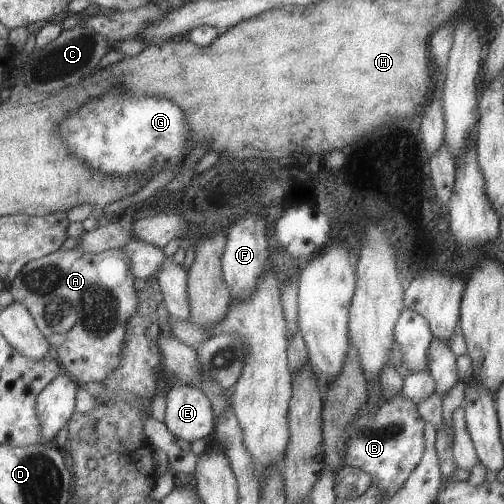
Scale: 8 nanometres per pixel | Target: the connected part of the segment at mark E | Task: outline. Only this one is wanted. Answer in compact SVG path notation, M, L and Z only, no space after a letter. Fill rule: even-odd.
M173 386L165 397L162 422L173 436L191 443L213 432L215 418L211 404L197 387Z

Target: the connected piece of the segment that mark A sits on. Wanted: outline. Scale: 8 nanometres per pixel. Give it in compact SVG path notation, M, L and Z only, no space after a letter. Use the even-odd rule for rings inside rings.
M59 248L55 252L23 264L8 291L14 302L27 308L37 330L57 352L59 364L63 366L65 373L78 386L82 386L87 382L103 382L107 374L111 374L121 362L125 322L129 320L129 316L133 316L137 306L137 296L133 290L135 279L129 270L127 256L121 249L85 254L79 248L69 250Z

